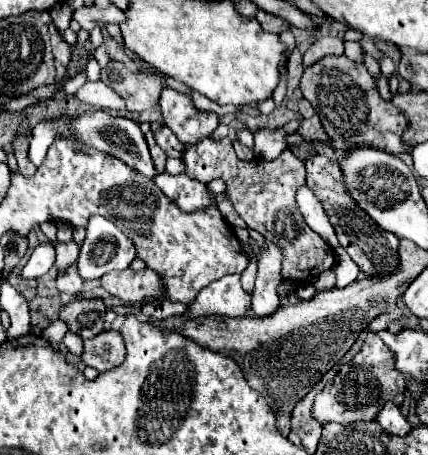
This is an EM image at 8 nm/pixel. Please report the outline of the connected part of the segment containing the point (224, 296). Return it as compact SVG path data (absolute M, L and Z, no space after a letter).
M231 274L203 288L189 306L187 316L205 316L205 314L245 316L245 312L249 310L249 300L251 296L245 294L241 288L241 276Z

